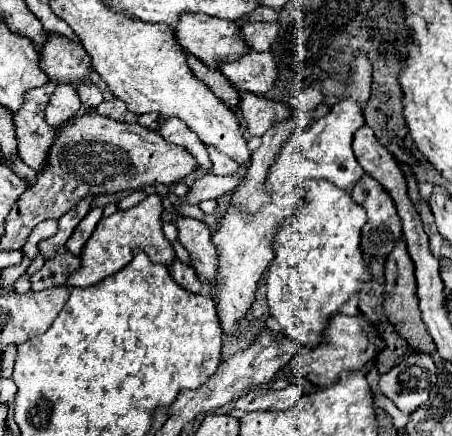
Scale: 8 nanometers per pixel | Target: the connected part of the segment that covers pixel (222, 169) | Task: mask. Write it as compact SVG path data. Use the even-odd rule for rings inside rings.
M206 145L208 147L208 155L210 155L210 161L212 161L212 173L216 175L230 175L234 171L238 171L238 163L234 159L230 159L228 155L220 153L216 147L212 145Z

